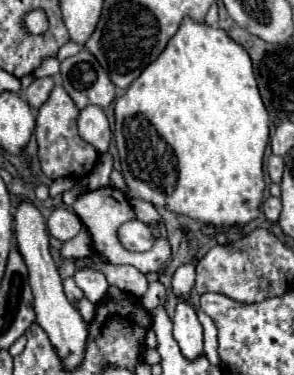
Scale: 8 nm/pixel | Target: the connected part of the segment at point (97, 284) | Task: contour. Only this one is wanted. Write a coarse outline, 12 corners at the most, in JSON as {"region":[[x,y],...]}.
{"region":[[76,268],[74,282],[98,304],[106,298],[108,282],[96,268]]}

